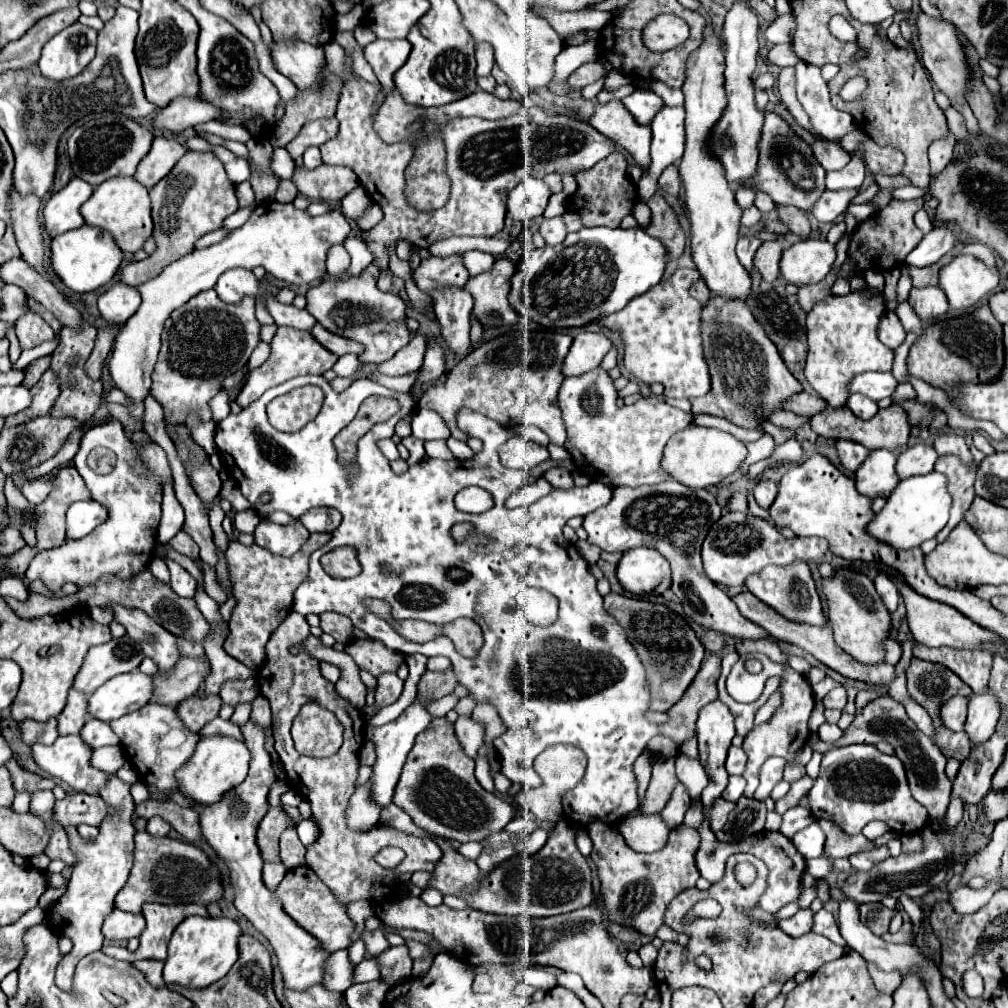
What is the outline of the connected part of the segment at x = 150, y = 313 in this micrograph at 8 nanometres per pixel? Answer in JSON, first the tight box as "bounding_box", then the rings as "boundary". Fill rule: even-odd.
{"bounding_box":[108,201,350,425],"boundary":[[[276,201],[256,207],[250,221],[246,221],[240,229],[234,229],[224,241],[192,251],[180,261],[168,265],[158,277],[140,285],[142,305],[120,329],[108,361],[114,385],[132,401],[128,411],[134,423],[142,425],[144,421],[144,399],[150,395],[152,387],[152,369],[160,349],[160,333],[164,329],[164,321],[176,307],[184,305],[200,291],[212,289],[224,271],[236,267],[254,269],[256,265],[264,265],[270,275],[292,285],[308,285],[316,279],[322,279],[326,275],[326,251],[332,245],[342,243],[348,233],[350,223],[338,209],[332,209],[320,217],[312,217],[306,211],[294,209],[292,203],[282,205]]]}

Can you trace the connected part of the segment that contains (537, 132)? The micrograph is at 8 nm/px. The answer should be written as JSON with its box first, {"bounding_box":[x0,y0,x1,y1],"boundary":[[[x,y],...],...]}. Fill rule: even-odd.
{"bounding_box":[320,81,614,269],"boundary":[[[356,81],[356,83],[346,83],[336,107],[336,117],[340,121],[340,131],[334,139],[326,141],[324,145],[320,145],[322,151],[322,161],[326,165],[344,165],[350,167],[358,179],[360,185],[368,191],[370,199],[374,203],[378,203],[384,211],[384,219],[372,229],[364,233],[364,243],[368,245],[368,249],[374,255],[374,263],[380,269],[386,269],[388,263],[388,253],[386,249],[390,245],[394,245],[400,237],[410,239],[416,247],[428,249],[430,245],[434,245],[440,239],[448,239],[452,235],[482,235],[482,237],[494,237],[496,233],[500,233],[504,229],[504,217],[506,217],[506,201],[508,201],[508,191],[512,191],[520,181],[524,181],[528,175],[536,175],[536,177],[544,177],[548,173],[560,171],[560,173],[578,173],[584,169],[594,167],[600,159],[612,155],[614,143],[608,141],[608,137],[604,137],[600,131],[592,129],[590,123],[572,119],[568,115],[546,115],[542,109],[532,109],[532,119],[528,117],[528,113],[524,115],[524,123],[522,117],[514,115],[508,119],[496,119],[496,121],[486,121],[480,117],[468,117],[468,119],[456,119],[456,121],[448,121],[446,125],[436,125],[430,119],[418,119],[416,123],[412,123],[412,133],[410,139],[402,141],[402,143],[394,143],[394,145],[386,145],[380,141],[380,137],[374,133],[372,129],[372,105],[378,99],[380,93],[380,85],[372,85],[368,81]],[[434,133],[440,133],[446,145],[446,175],[452,181],[452,191],[450,191],[450,199],[442,209],[436,211],[416,211],[404,195],[404,187],[406,187],[406,167],[410,165],[412,157],[414,157],[414,145],[420,139],[426,139]]]}

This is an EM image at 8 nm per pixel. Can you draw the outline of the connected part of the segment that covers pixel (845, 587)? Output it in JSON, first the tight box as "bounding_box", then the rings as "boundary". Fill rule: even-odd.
{"bounding_box":[824,569,892,665],"boundary":[[[838,569],[834,579],[824,579],[828,621],[834,627],[836,643],[856,661],[864,665],[878,665],[884,661],[884,641],[892,631],[892,615],[874,589],[874,583],[850,569]]]}

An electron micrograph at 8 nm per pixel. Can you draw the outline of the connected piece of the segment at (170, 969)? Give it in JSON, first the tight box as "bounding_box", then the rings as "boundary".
{"bounding_box":[164,917,242,989],"boundary":[[[188,917],[172,933],[168,943],[168,957],[164,961],[164,981],[166,985],[178,983],[190,989],[208,987],[232,969],[238,959],[238,939],[242,935],[240,925],[228,917]]]}

